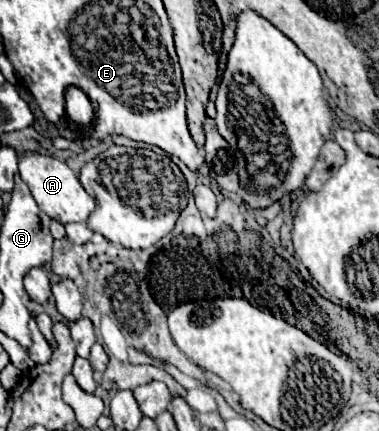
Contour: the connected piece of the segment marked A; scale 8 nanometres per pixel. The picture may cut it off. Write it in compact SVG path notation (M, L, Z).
M26 151L18 157L20 177L28 185L34 201L38 207L52 219L60 221L62 225L74 223L74 221L86 221L90 213L94 211L94 199L84 191L74 171L54 155L42 155L38 151Z

